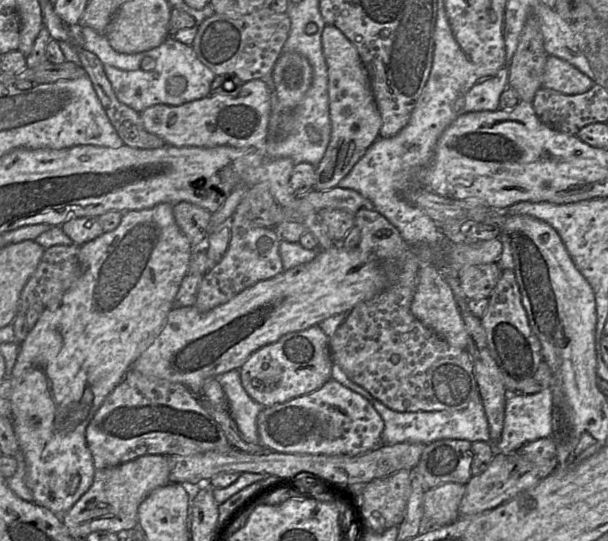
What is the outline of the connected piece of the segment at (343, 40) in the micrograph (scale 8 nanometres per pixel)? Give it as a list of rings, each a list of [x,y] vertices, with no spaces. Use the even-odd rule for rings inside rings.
[[[326,25],[321,36],[327,65],[331,135],[326,152],[316,167],[314,190],[332,190],[349,174],[379,137],[381,118],[365,67],[354,45],[334,26]]]

